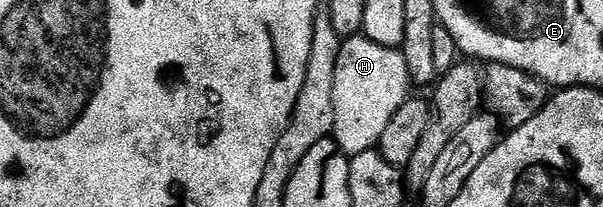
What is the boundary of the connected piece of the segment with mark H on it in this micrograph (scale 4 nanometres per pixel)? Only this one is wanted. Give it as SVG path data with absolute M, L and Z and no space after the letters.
M365 36L345 39L336 56L336 80L332 83L334 143L347 156L375 149L384 128L411 94L408 64L404 64L401 49L382 47Z

